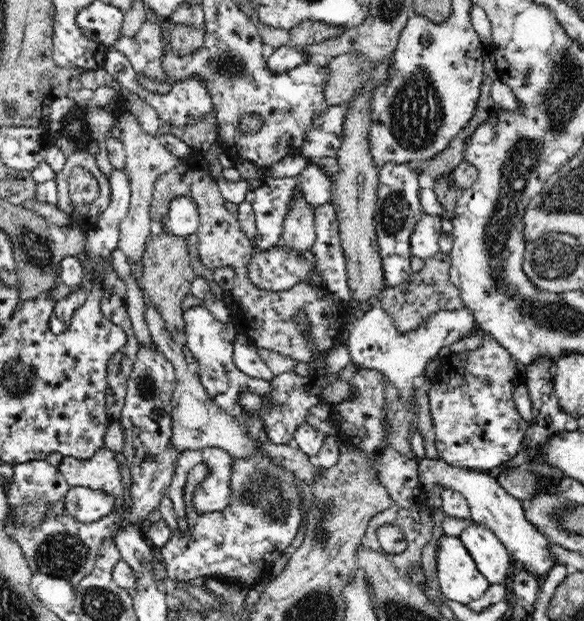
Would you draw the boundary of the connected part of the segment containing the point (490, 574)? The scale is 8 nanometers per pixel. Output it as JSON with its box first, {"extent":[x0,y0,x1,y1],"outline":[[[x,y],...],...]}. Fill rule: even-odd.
{"extent":[459,522,511,584],"outline":[[[470,522],[459,537],[489,584],[504,583],[511,565],[508,549],[483,525]]]}

